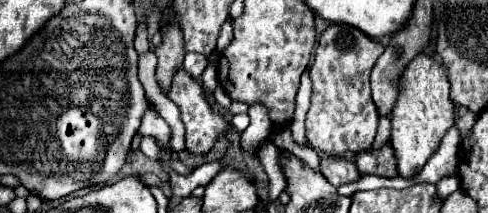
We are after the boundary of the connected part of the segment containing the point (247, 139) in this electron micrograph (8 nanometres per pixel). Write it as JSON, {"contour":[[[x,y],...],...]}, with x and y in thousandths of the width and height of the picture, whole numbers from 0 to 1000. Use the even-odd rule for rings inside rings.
{"contour":[[[512,502],[512,587],[492,643],[492,700],[508,728],[520,728],[525,681],[533,681],[553,634],[553,559],[545,559],[545,521],[537,502]]]}

